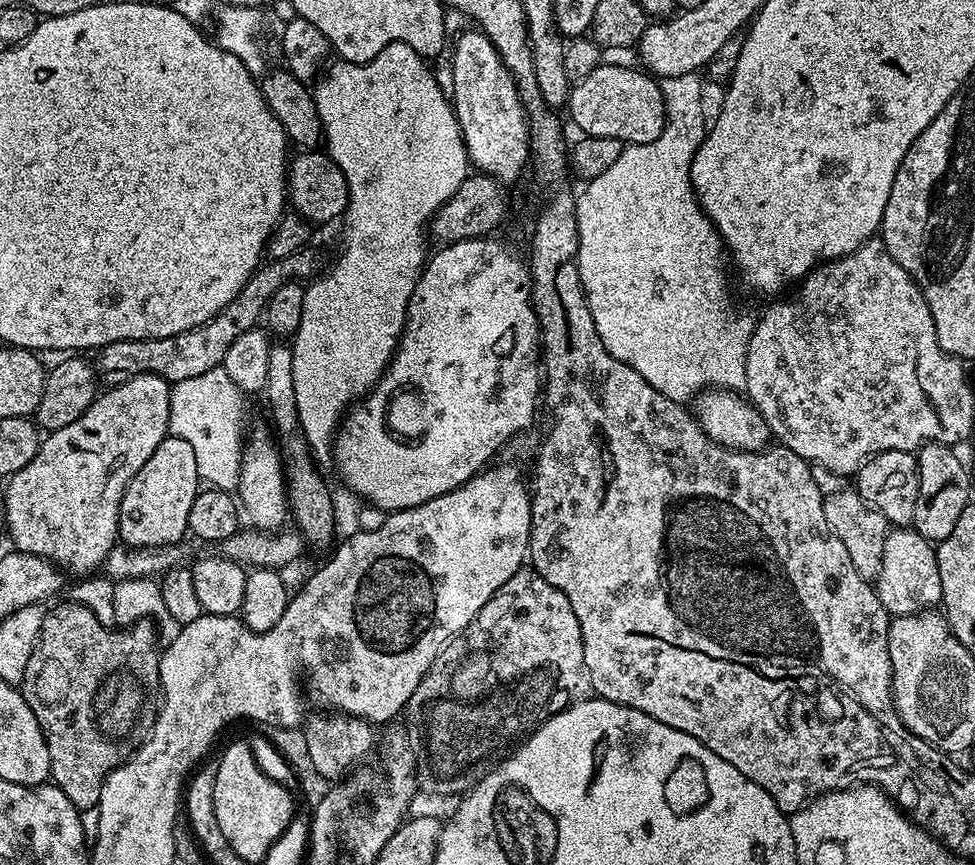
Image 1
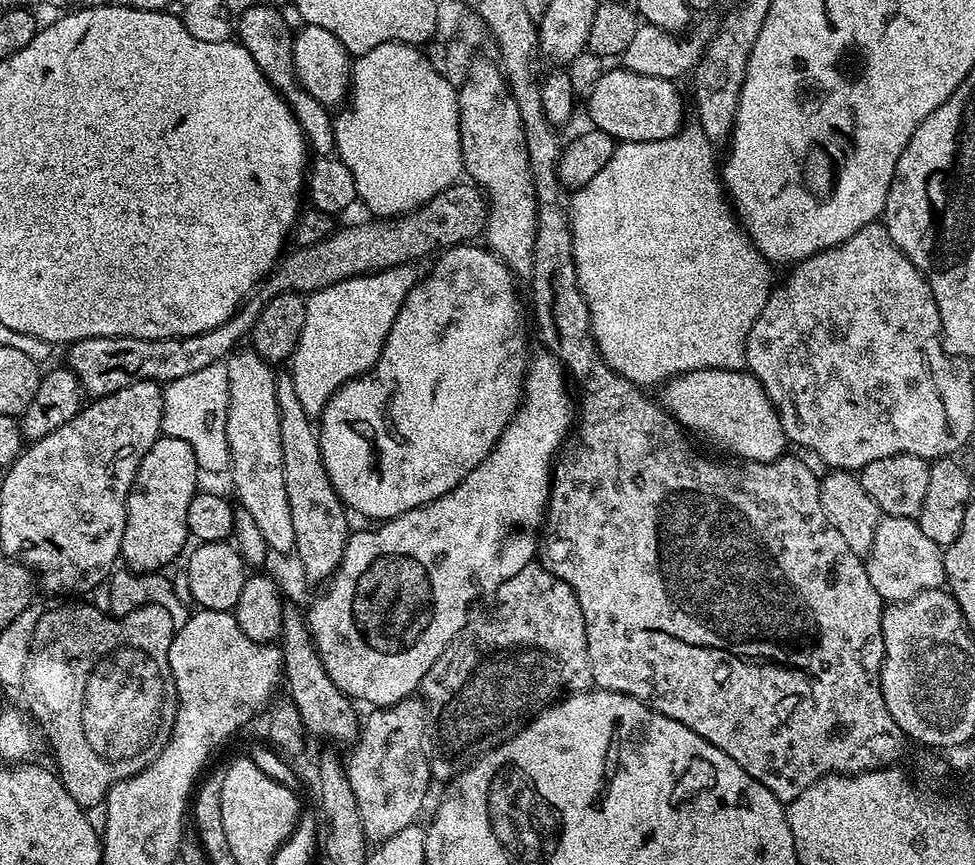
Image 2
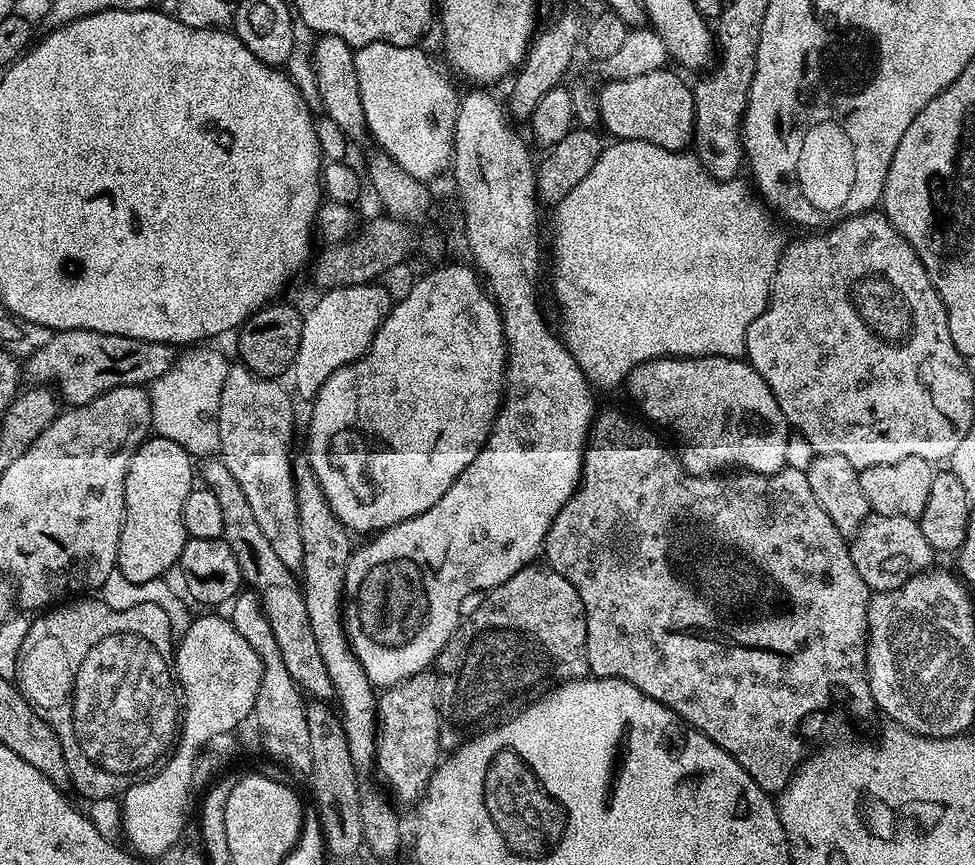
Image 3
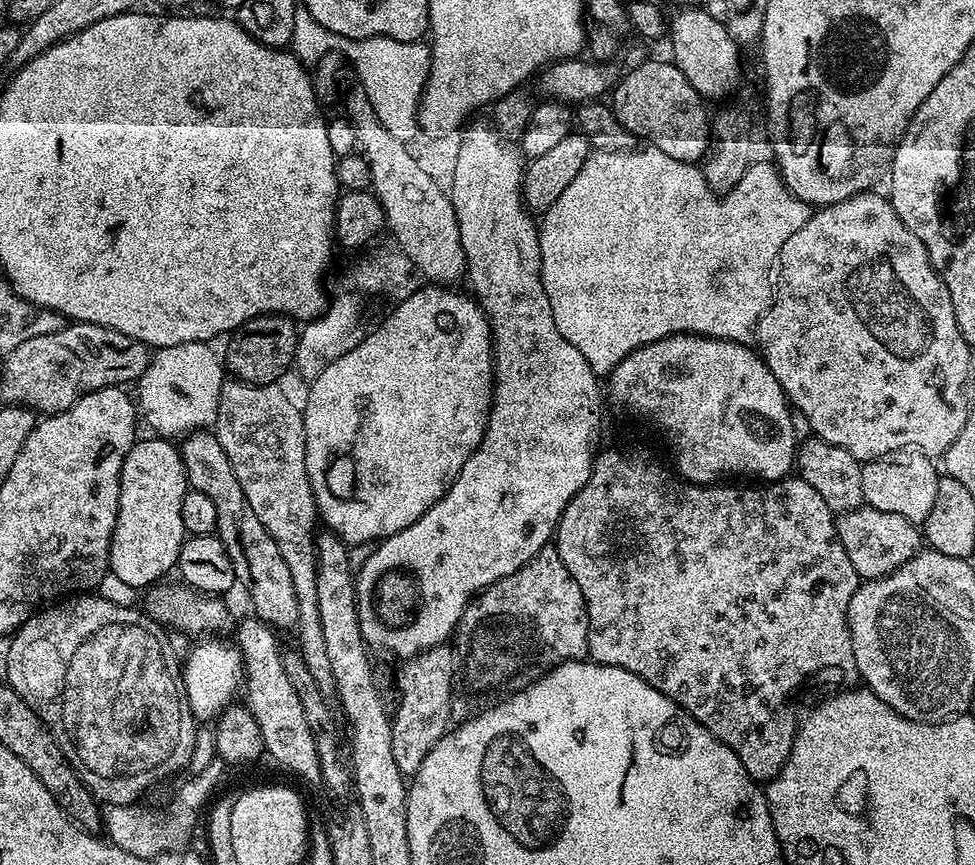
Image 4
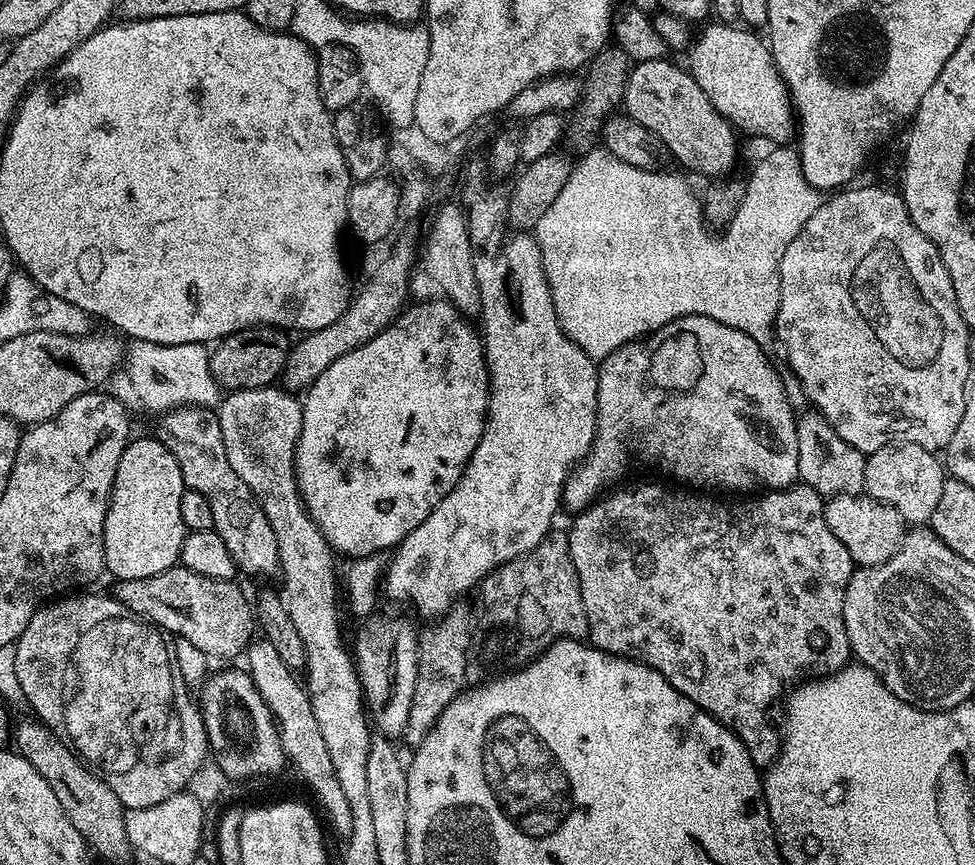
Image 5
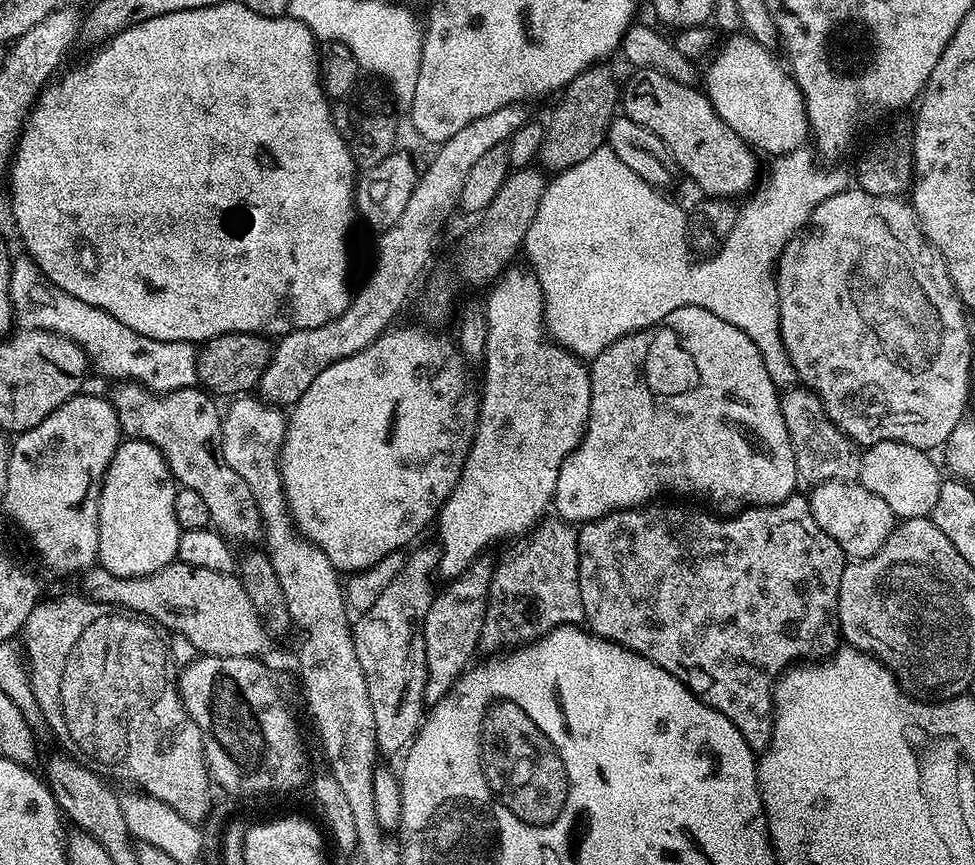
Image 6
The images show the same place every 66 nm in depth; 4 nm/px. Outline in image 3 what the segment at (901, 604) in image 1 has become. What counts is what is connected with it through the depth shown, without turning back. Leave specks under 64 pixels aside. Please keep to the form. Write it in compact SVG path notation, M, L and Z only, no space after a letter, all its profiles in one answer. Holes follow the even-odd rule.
M869 514L851 537L848 549L850 558L854 558L854 570L858 570L862 582L873 593L900 588L911 576L933 567L934 553L930 542L926 542L926 534L922 534L917 521L901 516Z

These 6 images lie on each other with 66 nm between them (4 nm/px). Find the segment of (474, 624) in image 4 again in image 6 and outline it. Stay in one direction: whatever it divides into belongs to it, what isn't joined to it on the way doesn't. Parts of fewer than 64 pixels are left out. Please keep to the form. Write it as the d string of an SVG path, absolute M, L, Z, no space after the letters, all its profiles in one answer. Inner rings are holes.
M545 518L527 535L517 539L500 561L495 561L480 630L481 649L511 650L531 644L564 624L585 623L578 586L580 555L576 549L576 533L571 523Z

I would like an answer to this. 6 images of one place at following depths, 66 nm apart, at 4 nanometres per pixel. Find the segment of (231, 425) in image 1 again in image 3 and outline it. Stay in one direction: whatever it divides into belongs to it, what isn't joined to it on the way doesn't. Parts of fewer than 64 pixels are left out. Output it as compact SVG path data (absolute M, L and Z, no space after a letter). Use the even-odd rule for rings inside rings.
M212 346L185 351L188 353L183 353L162 378L150 385L151 431L170 442L178 442L193 458L208 458L220 450L218 406L230 364L224 361L222 353L208 347Z

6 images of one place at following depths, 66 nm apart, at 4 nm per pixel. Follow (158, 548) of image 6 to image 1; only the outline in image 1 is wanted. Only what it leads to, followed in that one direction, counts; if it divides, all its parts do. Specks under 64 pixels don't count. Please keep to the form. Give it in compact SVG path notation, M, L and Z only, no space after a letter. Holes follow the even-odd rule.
M171 434L146 458L146 466L130 478L120 503L119 539L129 548L157 548L167 544L179 544L188 532L190 506L201 491L198 462L194 462L194 450L190 442Z

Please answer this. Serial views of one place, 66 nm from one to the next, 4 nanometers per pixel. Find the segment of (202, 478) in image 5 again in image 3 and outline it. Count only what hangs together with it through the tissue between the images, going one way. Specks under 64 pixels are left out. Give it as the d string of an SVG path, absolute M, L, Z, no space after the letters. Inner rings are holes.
M208 458L203 464L203 483L212 489L222 509L222 539L230 546L230 554L234 554L234 559L238 561L241 581L260 595L270 630L274 630L274 638L278 638L278 650L282 650L282 662L286 662L286 670L290 670L290 678L294 678L301 693L307 694L313 701L331 701L334 693L330 674L326 670L326 662L322 662L322 654L318 654L318 642L314 642L314 629L310 627L310 614L306 614L301 581L292 577L295 576L293 569L288 568L282 558L278 558L266 534L262 534L262 529L254 519L254 510L250 510L250 502L246 494L242 494L242 486L238 486L238 478L226 470L223 459Z

